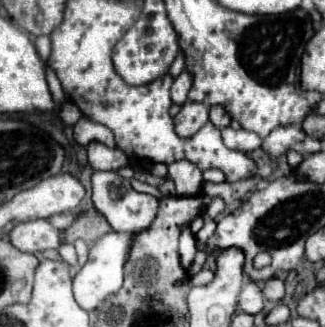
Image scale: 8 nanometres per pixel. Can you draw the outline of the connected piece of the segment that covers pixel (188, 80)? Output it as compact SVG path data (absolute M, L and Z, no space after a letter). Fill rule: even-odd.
M182 71L172 85L172 101L178 105L184 105L190 87L192 87L192 75L188 75L188 71Z

